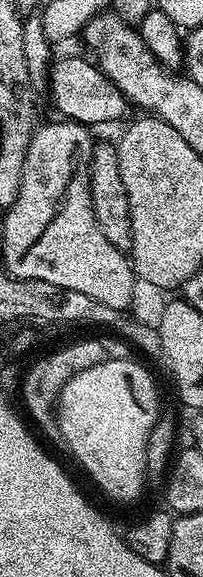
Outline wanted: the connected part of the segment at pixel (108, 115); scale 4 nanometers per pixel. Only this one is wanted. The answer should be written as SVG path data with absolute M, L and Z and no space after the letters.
M63 57L50 66L46 92L51 92L51 101L60 118L76 121L78 125L96 127L119 121L129 110L129 103L121 91L102 73L94 60L83 57Z

